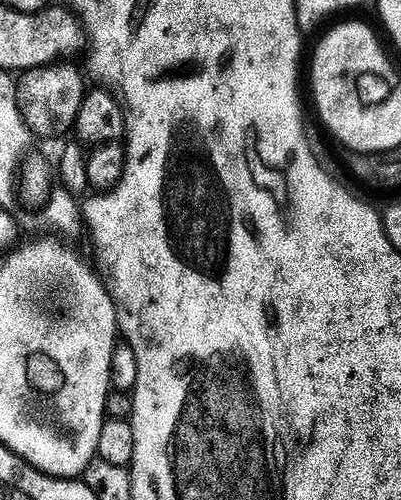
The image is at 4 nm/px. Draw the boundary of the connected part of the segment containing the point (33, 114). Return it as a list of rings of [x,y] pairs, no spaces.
[[[56,61],[46,67],[32,67],[16,80],[18,108],[26,126],[38,139],[57,139],[74,130],[77,114],[87,94],[85,79],[69,61]]]

